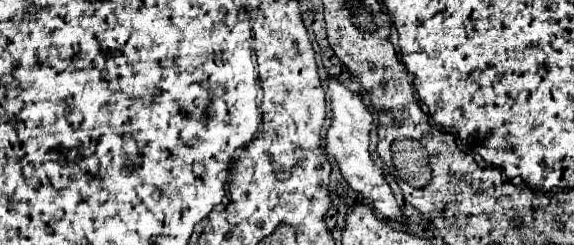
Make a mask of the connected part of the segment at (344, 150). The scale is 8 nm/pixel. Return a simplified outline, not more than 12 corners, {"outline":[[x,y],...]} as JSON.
{"outline":[[340,75],[328,77],[326,153],[384,217],[402,217],[368,153],[372,113]]}

